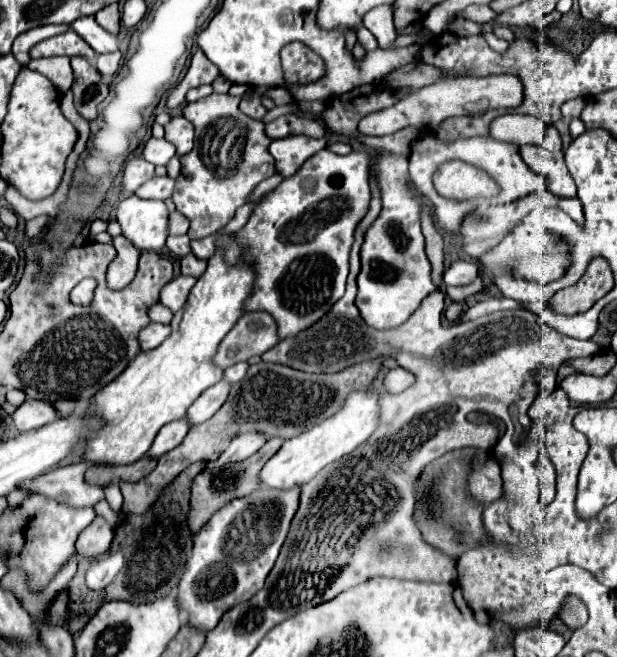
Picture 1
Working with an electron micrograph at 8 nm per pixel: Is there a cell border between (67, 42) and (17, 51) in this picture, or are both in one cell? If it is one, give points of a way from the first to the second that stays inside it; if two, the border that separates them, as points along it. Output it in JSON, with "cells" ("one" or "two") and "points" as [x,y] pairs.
{"cells":"two","points":[[31,58],[29,52],[34,45],[50,37],[65,33],[71,28]]}

